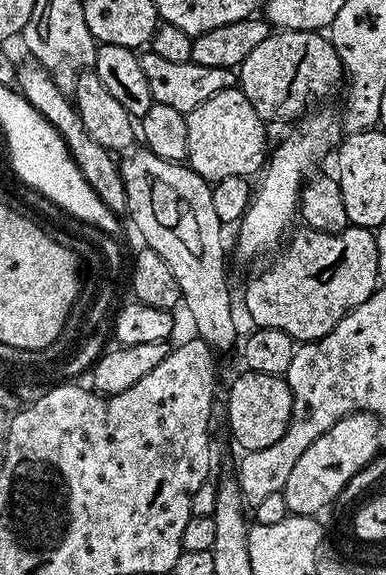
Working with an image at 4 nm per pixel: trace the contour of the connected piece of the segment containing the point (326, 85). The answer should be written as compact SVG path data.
M283 29L270 32L269 37L263 39L259 47L253 48L247 59L243 59L239 87L262 121L296 122L314 108L312 105L316 101L331 96L340 87L341 77L343 66L340 57L324 32Z

